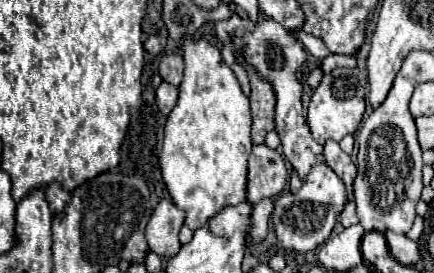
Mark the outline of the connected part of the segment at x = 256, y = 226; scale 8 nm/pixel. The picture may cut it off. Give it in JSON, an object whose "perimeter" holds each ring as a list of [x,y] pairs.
{"perimeter":[[[263,198],[255,210],[253,210],[253,230],[251,230],[251,244],[259,244],[261,240],[265,240],[267,236],[267,222],[269,222],[269,214],[273,210],[273,200],[271,198]]]}

